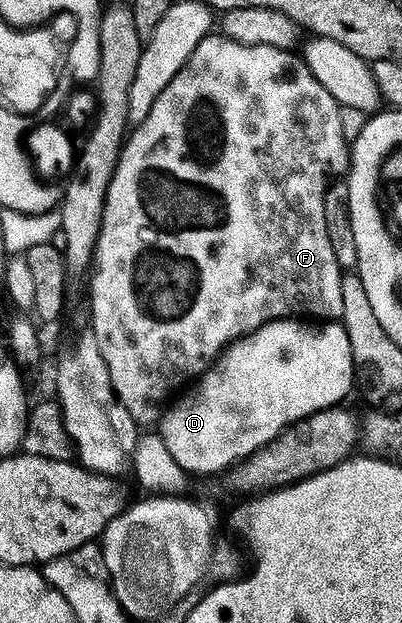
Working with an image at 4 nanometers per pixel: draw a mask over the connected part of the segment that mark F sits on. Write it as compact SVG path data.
M220 35L205 37L197 44L175 79L171 79L171 83L163 87L163 95L155 99L155 107L151 107L147 119L135 126L121 147L121 158L117 160L105 196L99 239L93 252L89 309L93 312L91 330L98 340L107 371L110 372L111 387L138 426L156 426L161 420L162 406L170 400L169 392L172 389L179 388L184 381L192 382L200 378L234 341L246 337L259 327L272 321L293 318L320 319L326 322L339 319L343 315L343 270L335 259L335 251L331 251L331 239L327 239L323 198L331 179L348 170L351 149L341 128L341 106L333 98L331 91L327 91L327 87L323 87L323 83L319 83L319 79L311 75L304 60L295 54L296 52L276 49L270 45L235 43L229 37Z

